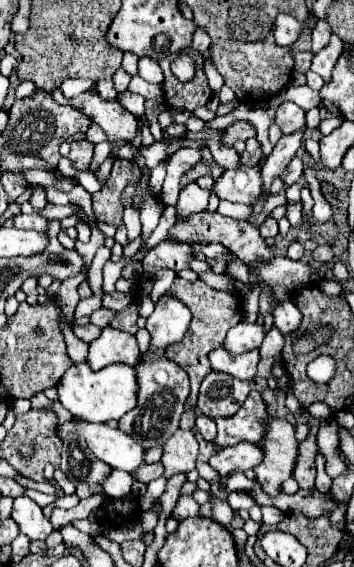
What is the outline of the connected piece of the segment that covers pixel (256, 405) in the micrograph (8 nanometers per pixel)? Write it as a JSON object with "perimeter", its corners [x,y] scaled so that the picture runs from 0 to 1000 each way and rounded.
{"perimeter":[[[712,691],[684,720],[650,737],[610,737],[616,787],[667,787],[672,780],[729,783],[746,769],[746,741],[757,737],[751,713],[729,691]]]}

